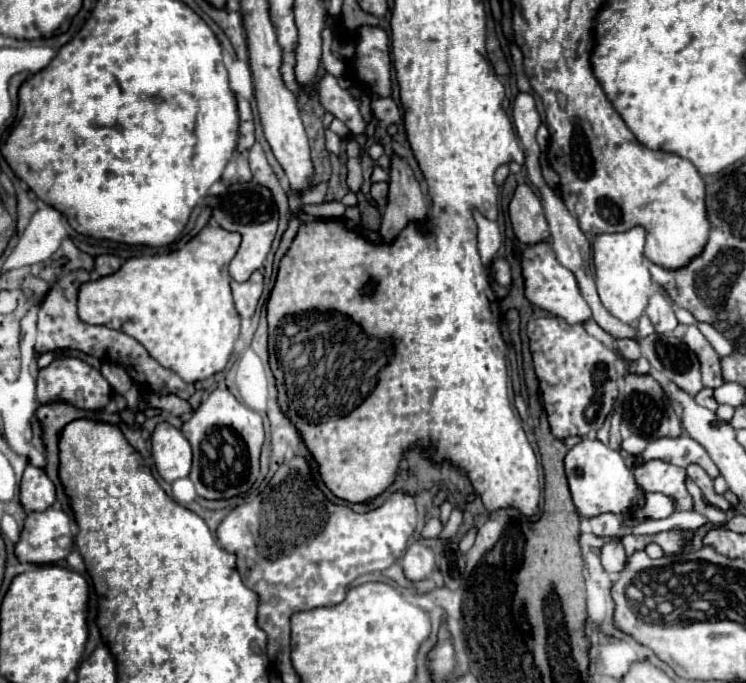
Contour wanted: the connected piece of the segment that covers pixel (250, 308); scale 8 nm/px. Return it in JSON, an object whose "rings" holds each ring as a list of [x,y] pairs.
{"rings":[[[255,271],[249,277],[249,281],[245,281],[245,283],[231,281],[231,291],[233,291],[233,301],[235,301],[237,313],[241,317],[251,317],[255,313],[257,301],[263,291],[263,275],[259,271]]]}

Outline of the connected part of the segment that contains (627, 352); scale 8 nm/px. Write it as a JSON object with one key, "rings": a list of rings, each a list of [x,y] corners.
{"rings":[[[617,341],[617,355],[623,361],[637,361],[641,357],[639,341]]]}

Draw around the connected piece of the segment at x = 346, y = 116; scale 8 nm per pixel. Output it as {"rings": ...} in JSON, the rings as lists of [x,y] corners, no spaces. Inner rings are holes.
{"rings":[[[325,73],[323,81],[319,81],[319,99],[321,105],[341,119],[354,135],[361,135],[366,130],[366,123],[360,114],[359,99],[353,97],[351,89],[339,85],[337,77]]]}

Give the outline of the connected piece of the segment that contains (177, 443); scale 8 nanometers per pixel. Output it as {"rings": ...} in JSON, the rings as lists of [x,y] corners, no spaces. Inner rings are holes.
{"rings":[[[159,423],[151,435],[151,452],[159,475],[173,483],[187,477],[191,469],[191,445],[179,429]]]}

